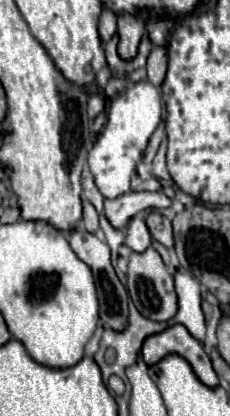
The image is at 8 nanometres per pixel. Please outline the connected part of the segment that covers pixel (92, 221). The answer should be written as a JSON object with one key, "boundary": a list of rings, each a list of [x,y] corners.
{"boundary":[[[84,202],[84,218],[80,224],[86,232],[96,234],[100,230],[100,220],[98,220],[98,212],[94,210],[94,206],[90,202]]]}

